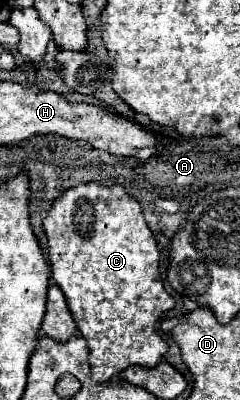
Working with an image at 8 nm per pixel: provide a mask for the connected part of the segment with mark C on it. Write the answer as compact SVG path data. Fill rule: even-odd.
M87 182L67 188L45 216L45 234L51 260L51 276L63 290L67 306L75 318L81 336L87 340L91 378L95 382L109 382L129 366L153 368L167 352L167 344L155 332L159 316L175 306L175 300L165 292L159 274L157 242L143 218L139 202L125 192L121 184L101 186ZM83 186L89 192L83 192Z

